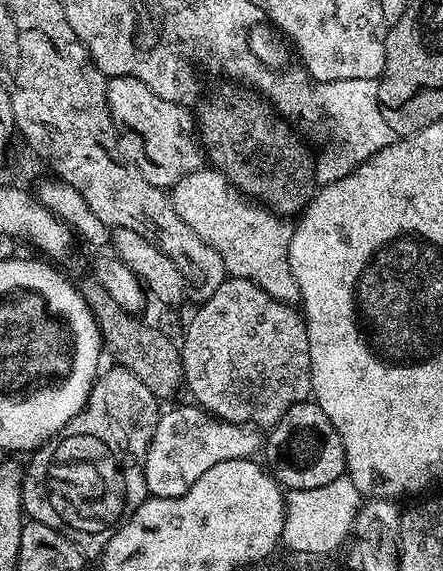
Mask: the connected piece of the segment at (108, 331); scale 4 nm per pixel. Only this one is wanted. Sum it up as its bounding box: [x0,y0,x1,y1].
[80,276,183,400]

